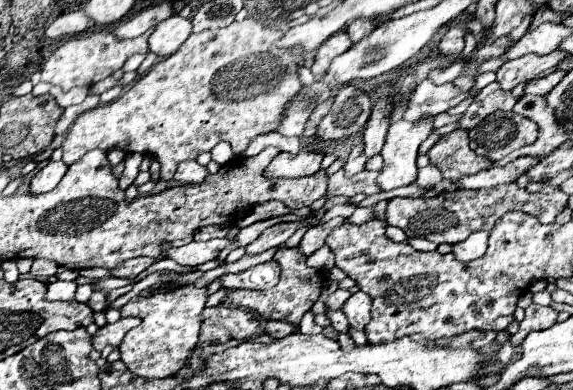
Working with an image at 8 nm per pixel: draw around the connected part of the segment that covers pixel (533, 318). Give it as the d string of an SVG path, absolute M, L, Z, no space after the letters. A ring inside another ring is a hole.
M531 304L529 308L525 308L525 318L519 324L519 330L511 336L511 344L519 346L521 340L533 332L533 330L545 330L551 328L557 322L557 310L551 306L535 306Z

